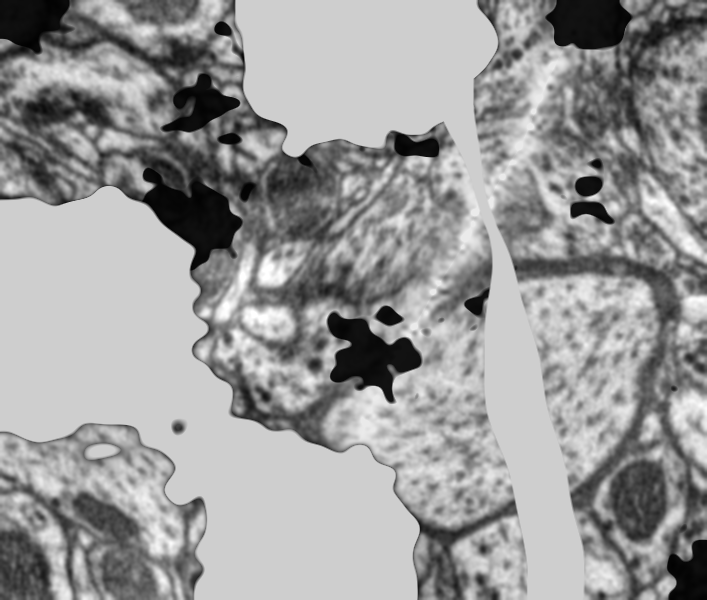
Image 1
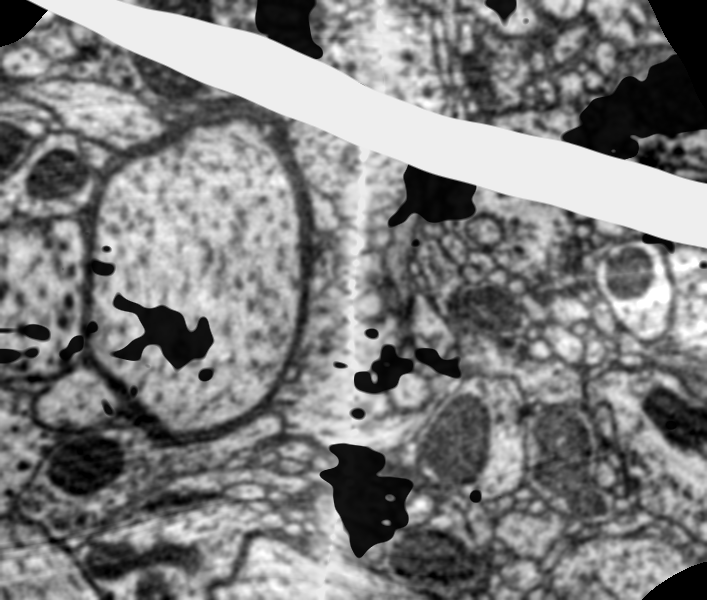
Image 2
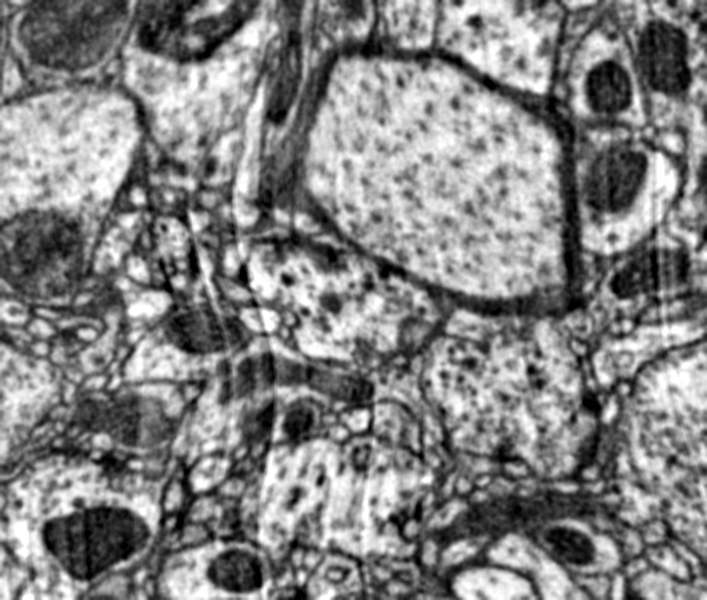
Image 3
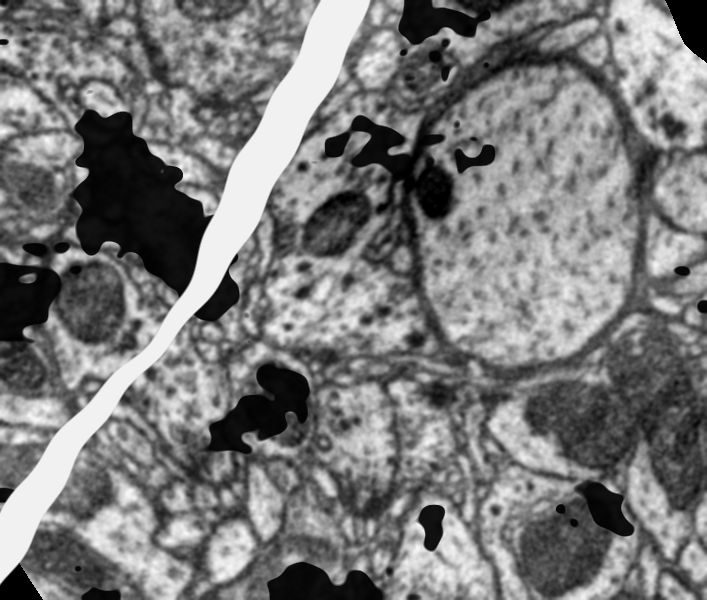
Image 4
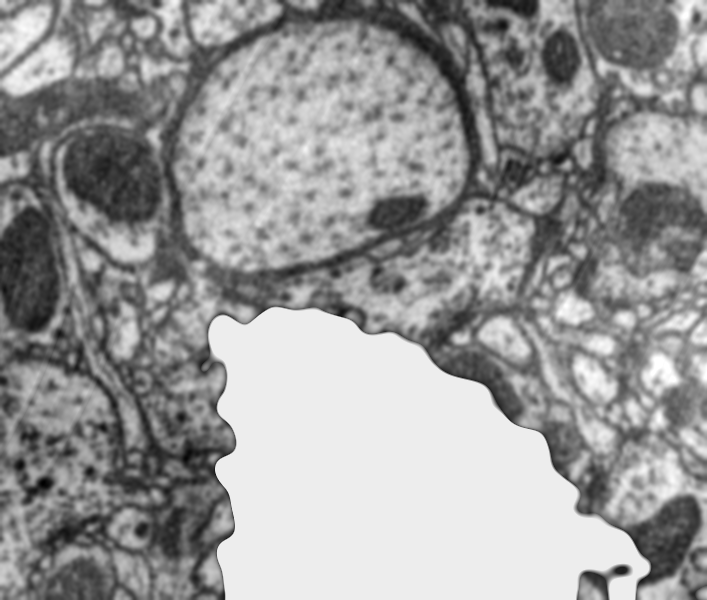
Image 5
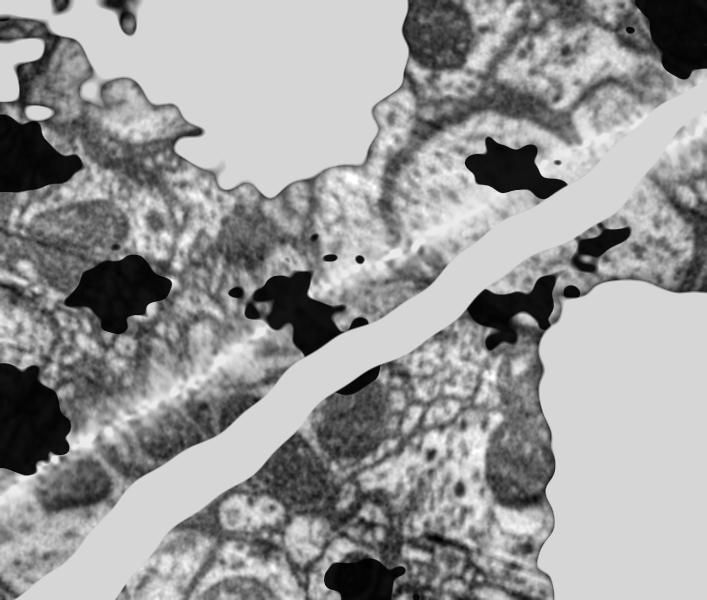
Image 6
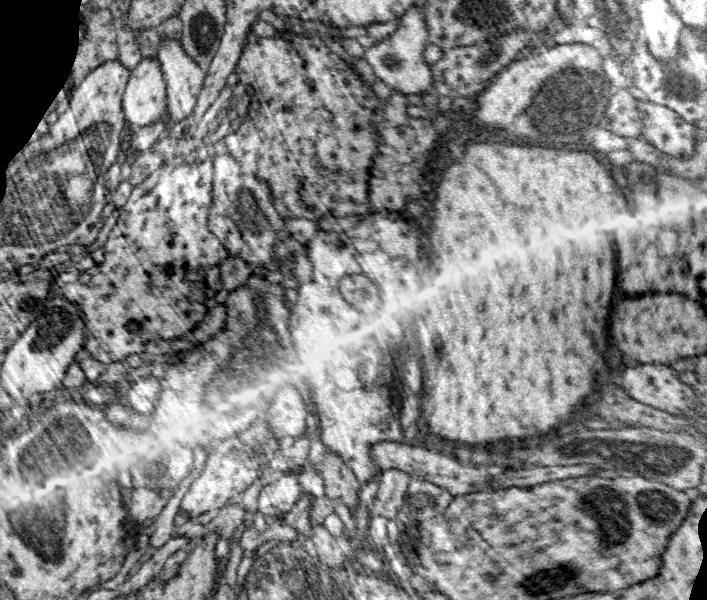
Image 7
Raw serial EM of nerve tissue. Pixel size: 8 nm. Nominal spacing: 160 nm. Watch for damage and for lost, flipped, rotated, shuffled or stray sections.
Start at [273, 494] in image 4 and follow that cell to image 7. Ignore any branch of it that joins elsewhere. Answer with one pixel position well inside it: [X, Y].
[184, 83]

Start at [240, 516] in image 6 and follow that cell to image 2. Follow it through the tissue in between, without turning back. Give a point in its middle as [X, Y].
[665, 435]

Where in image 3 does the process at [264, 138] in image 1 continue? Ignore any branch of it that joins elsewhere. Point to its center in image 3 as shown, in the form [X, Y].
[207, 474]

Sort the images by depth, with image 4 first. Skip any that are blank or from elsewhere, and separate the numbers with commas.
4, 5, 7, 3, 2, 1, 6

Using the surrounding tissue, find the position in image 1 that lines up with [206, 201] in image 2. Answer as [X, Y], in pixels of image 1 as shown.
[552, 383]

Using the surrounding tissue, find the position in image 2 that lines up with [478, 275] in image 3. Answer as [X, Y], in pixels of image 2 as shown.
[271, 222]

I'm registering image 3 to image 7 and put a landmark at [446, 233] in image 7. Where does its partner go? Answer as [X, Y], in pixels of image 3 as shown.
[433, 266]

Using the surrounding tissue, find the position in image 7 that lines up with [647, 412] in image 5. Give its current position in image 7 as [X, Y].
[153, 560]

